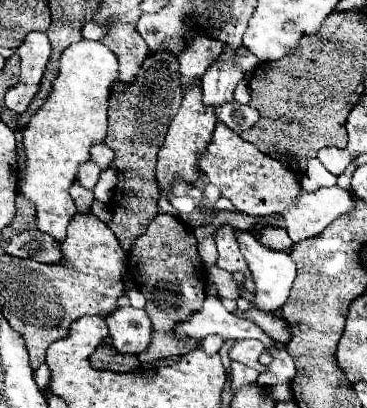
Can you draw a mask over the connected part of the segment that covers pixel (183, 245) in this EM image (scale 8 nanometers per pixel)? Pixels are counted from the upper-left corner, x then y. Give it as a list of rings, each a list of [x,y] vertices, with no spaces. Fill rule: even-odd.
[[[157,214],[155,220],[149,224],[147,232],[133,242],[127,258],[127,272],[133,278],[135,286],[147,298],[145,312],[153,322],[153,342],[147,352],[137,356],[141,366],[161,358],[189,354],[199,346],[197,338],[175,336],[175,324],[185,322],[189,314],[201,310],[205,300],[205,280],[195,268],[197,260],[197,238],[187,226],[183,226],[183,222],[169,214]]]

